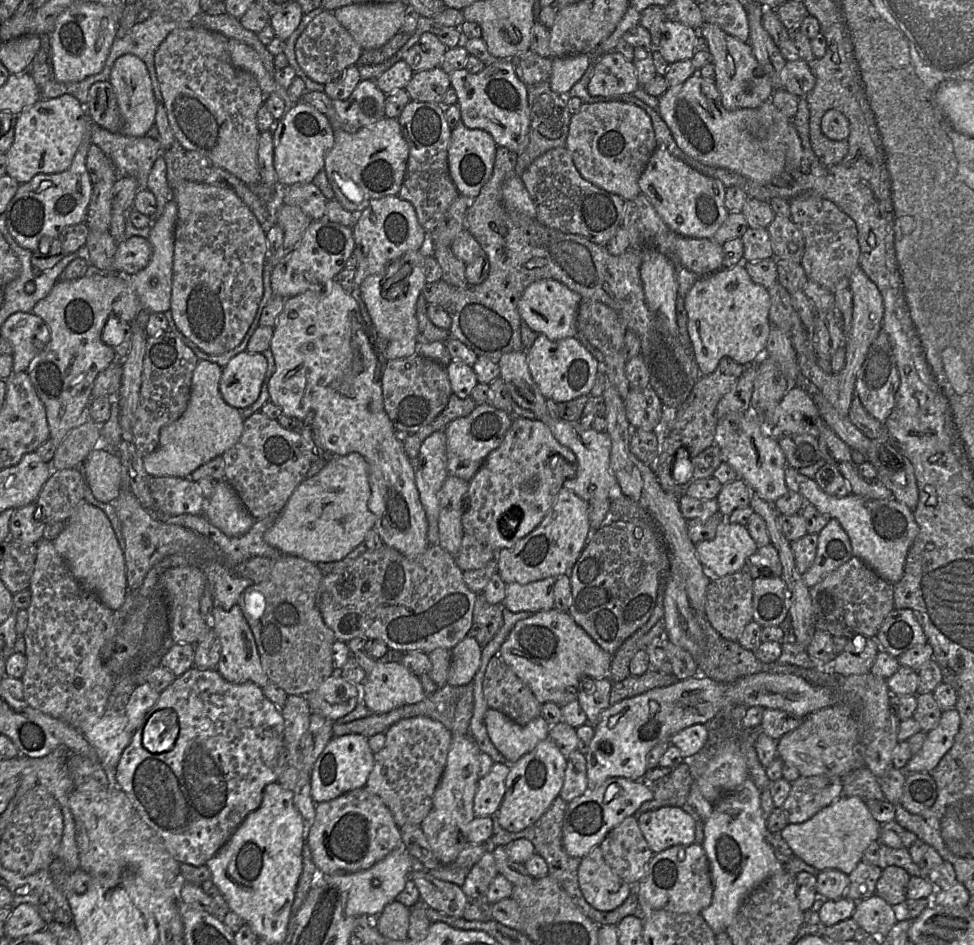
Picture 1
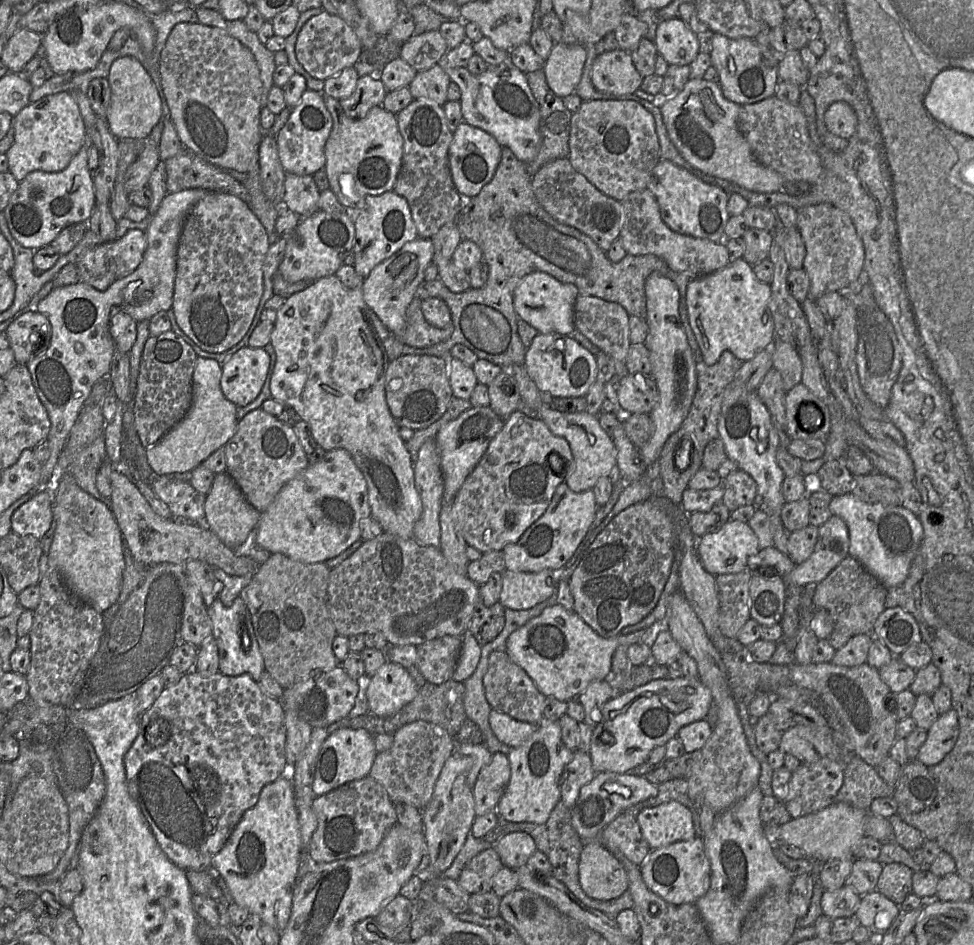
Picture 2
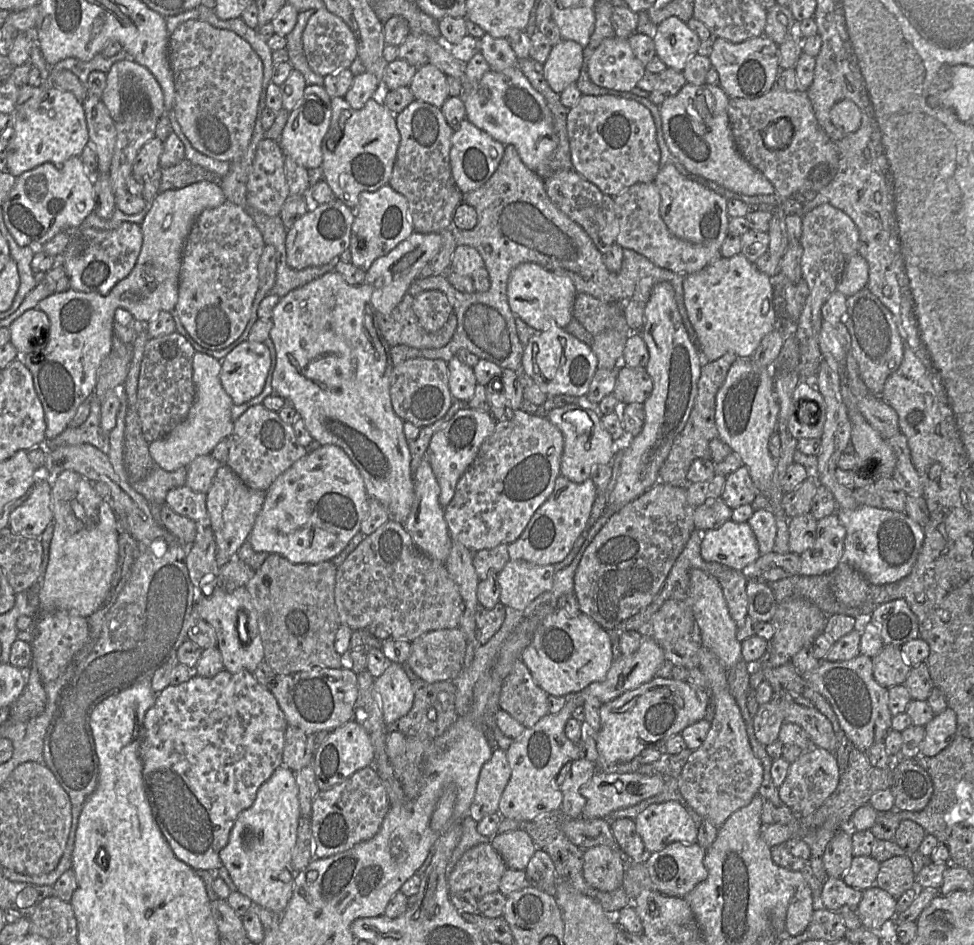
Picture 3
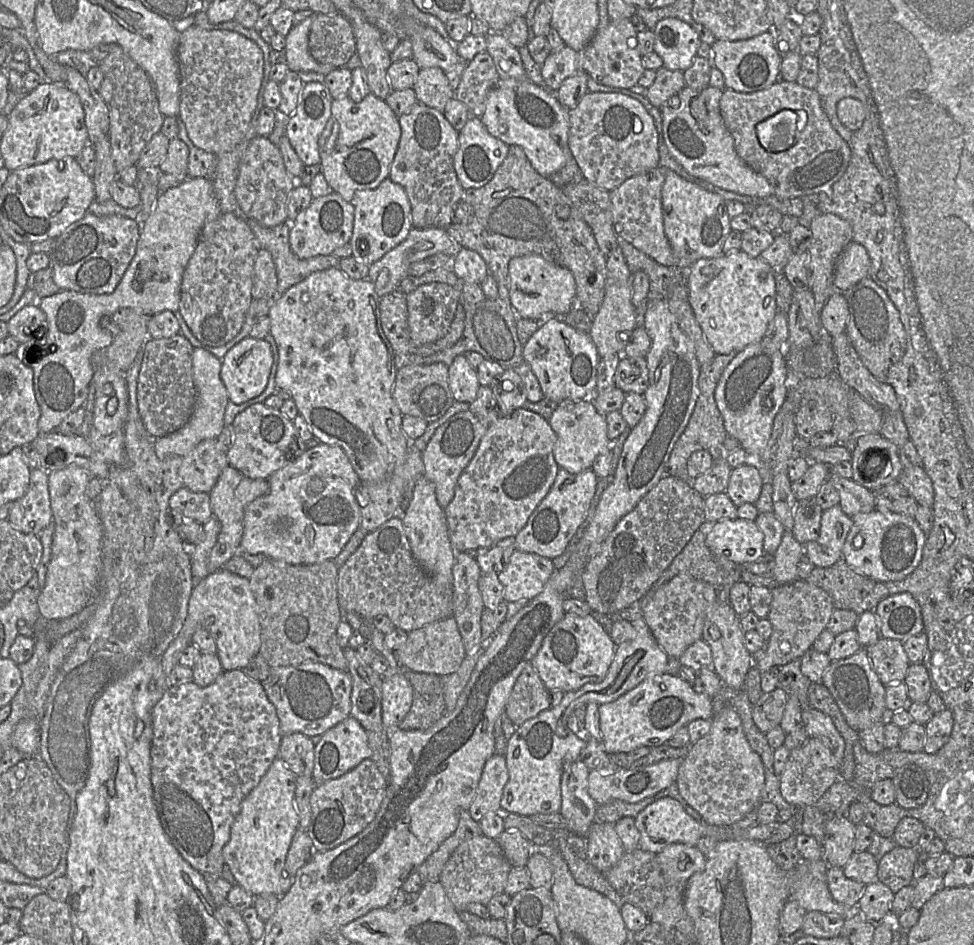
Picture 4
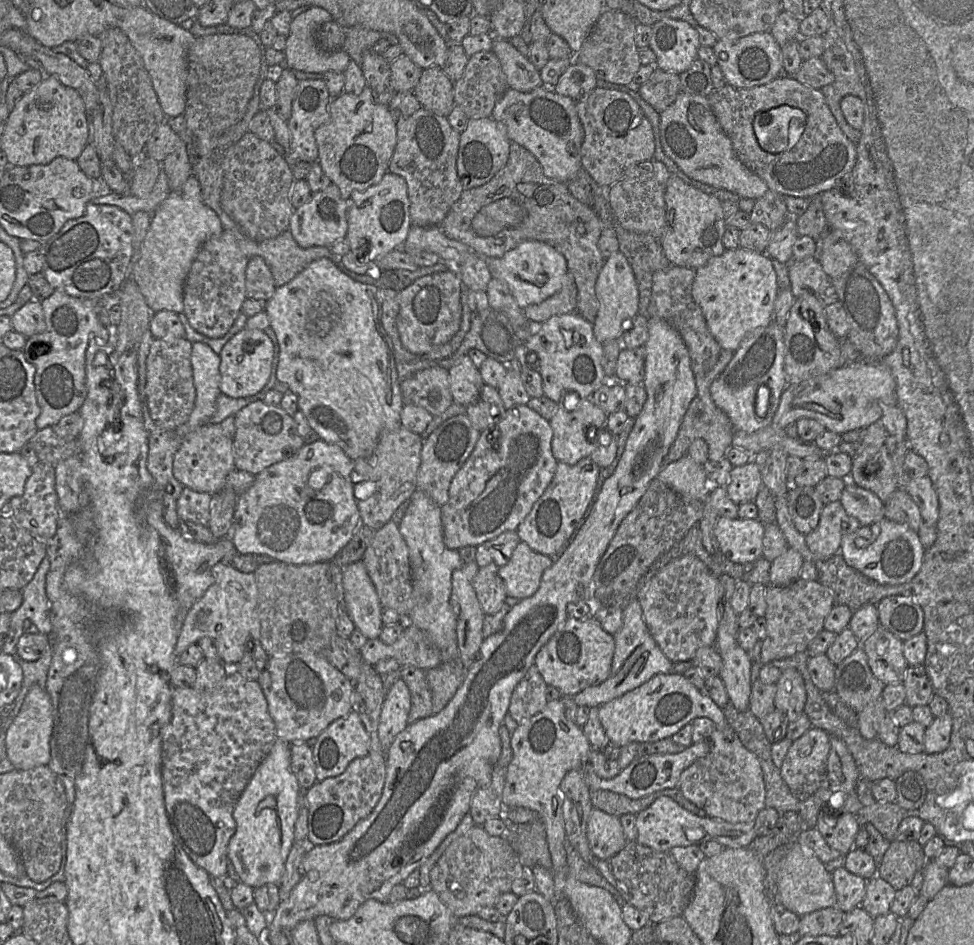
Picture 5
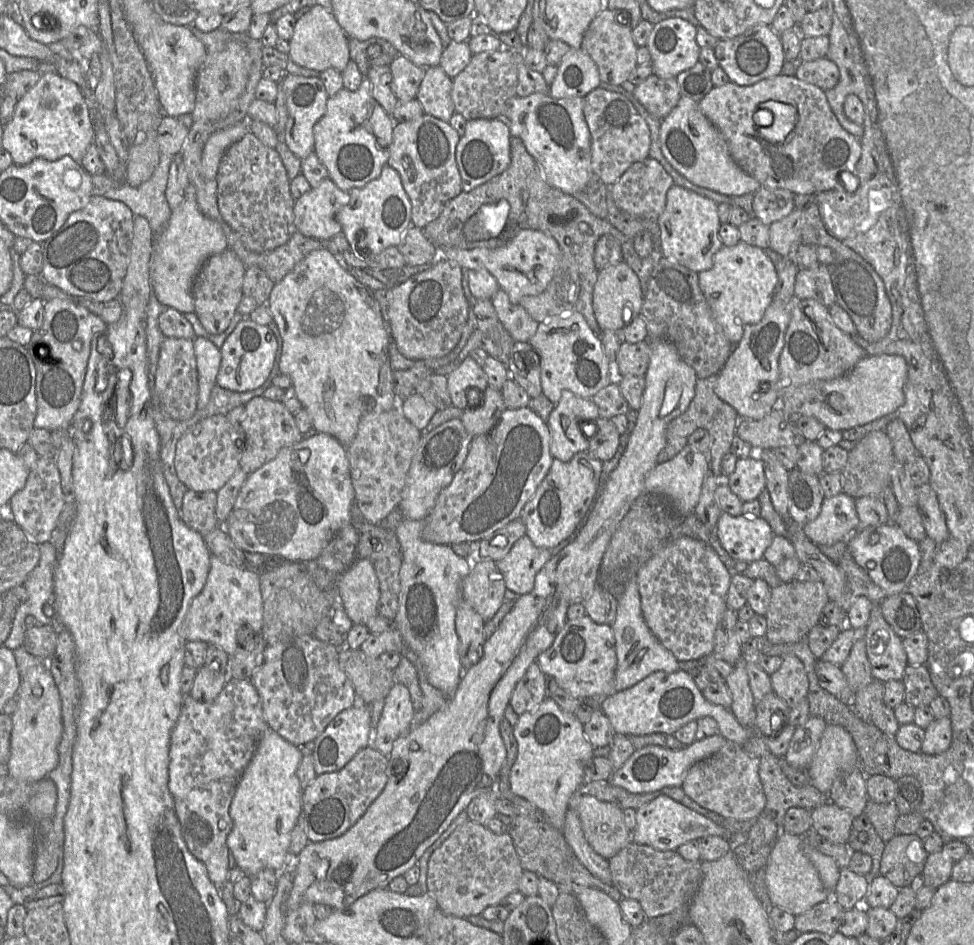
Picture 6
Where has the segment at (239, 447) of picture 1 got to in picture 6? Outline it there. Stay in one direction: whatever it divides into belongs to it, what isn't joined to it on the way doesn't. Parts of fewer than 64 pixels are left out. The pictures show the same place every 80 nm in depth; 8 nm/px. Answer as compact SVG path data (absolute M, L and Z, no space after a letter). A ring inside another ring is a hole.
M264 396L254 397L245 405L240 428L245 434L245 440L242 444L239 467L247 475L274 459L283 447L302 440L294 415L288 411L282 401L272 401Z

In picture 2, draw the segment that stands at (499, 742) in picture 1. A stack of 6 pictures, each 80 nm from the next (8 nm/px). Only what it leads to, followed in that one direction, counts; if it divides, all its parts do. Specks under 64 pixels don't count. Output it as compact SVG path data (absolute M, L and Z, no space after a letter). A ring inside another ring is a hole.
M494 709L489 714L489 724L496 738L511 748L522 745L538 729L538 724L515 720Z

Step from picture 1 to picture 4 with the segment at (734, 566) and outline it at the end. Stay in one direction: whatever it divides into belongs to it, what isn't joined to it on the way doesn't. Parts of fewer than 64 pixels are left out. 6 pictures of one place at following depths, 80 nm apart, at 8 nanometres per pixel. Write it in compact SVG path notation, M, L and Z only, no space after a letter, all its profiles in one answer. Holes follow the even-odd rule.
M724 519L705 529L705 544L717 556L738 564L755 562L763 552L763 533L754 521Z

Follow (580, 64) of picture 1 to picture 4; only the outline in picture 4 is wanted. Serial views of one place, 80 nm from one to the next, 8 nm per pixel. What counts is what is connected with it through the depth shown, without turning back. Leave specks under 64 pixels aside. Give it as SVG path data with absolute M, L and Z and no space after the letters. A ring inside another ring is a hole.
M565 45L552 51L541 66L545 87L556 93L562 82L580 69L580 53Z

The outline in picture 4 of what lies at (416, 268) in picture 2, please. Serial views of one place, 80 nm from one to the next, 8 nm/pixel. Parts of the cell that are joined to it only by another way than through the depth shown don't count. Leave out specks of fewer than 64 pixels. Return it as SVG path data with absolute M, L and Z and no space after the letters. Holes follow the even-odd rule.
M431 227L431 228L411 228L405 240L388 251L378 261L372 263L368 267L367 278L373 282L375 292L378 297L382 297L393 291L398 291L400 281L409 275L409 266L418 261L432 256L436 253L444 253L450 257L454 257L460 248L445 231L445 228Z

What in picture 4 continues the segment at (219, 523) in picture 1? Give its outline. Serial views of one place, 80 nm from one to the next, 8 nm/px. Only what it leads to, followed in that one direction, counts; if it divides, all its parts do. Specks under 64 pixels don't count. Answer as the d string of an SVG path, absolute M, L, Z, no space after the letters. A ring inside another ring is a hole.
M230 465L223 469L217 483L209 493L212 516L215 516L221 524L217 542L209 556L209 575L223 568L224 564L240 551L245 508L255 499L267 494L269 488L267 479L248 478Z

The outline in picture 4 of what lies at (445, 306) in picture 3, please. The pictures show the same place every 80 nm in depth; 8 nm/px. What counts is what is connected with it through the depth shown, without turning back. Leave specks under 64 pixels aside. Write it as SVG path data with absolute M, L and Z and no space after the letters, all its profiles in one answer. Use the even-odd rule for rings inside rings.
M433 282L414 289L406 295L410 338L417 344L427 344L445 336L459 304L458 287Z

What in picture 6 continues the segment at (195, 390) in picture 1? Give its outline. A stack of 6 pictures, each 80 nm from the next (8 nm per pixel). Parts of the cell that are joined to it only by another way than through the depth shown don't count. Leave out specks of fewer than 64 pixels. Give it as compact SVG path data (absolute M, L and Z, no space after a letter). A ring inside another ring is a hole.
M202 337L194 338L193 349L198 373L197 409L202 409L208 404L212 388L217 385L221 354L220 349Z

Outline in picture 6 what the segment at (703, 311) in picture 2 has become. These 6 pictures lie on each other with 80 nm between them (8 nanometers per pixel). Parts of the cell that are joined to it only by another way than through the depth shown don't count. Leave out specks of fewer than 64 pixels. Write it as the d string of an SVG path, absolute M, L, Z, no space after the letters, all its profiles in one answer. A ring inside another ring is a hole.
M743 241L734 246L723 245L713 257L713 267L698 275L712 315L733 345L743 337L746 325L756 324L763 318L778 283L776 267L765 251Z

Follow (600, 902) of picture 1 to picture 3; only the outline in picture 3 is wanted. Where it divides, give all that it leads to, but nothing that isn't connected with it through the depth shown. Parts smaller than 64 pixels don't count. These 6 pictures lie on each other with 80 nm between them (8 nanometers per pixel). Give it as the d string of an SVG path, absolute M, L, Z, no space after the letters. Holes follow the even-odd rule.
M594 846L584 850L583 876L586 883L602 892L622 887L624 862L618 852L607 846Z

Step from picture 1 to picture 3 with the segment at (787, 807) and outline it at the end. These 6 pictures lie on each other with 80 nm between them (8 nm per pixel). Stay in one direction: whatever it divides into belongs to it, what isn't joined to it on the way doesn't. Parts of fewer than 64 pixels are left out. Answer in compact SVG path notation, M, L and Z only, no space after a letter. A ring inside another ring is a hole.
M812 746L810 750L802 751L798 759L790 764L787 776L779 788L779 796L782 803L791 809L795 817L805 817L815 812L830 797L837 788L840 776L841 770L834 753Z

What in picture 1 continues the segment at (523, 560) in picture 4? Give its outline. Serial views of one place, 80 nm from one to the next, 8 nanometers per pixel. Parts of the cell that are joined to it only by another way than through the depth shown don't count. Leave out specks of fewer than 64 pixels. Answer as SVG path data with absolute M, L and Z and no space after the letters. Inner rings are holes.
M547 577L528 584L506 584L502 605L511 612L537 613L554 608L554 585L556 578Z

